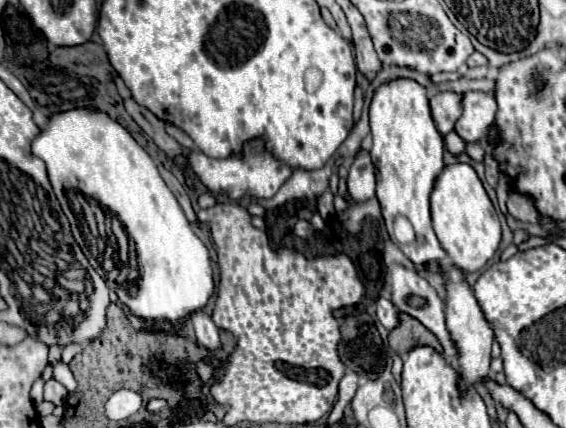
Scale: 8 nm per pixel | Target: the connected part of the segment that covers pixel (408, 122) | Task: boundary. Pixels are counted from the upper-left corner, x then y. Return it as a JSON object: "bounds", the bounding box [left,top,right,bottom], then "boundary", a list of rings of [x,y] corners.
{"bounds":[369,79,447,265],"boundary":[[[397,79],[397,81],[391,81],[391,83],[381,85],[381,87],[375,91],[375,97],[373,97],[373,101],[371,101],[369,121],[371,121],[371,135],[373,135],[371,159],[373,159],[375,175],[377,175],[377,199],[379,199],[379,203],[381,203],[381,213],[383,213],[383,219],[385,219],[385,227],[387,227],[389,237],[395,241],[395,237],[393,237],[393,223],[395,223],[395,217],[407,217],[407,219],[411,221],[413,229],[415,229],[415,241],[413,241],[413,243],[407,243],[407,245],[397,243],[397,247],[403,251],[403,255],[405,255],[407,259],[411,259],[415,265],[429,265],[429,263],[441,263],[441,261],[445,261],[447,255],[445,255],[445,251],[441,249],[441,245],[439,245],[439,241],[437,241],[437,235],[435,235],[435,231],[433,231],[433,227],[431,227],[431,215],[429,215],[429,197],[431,197],[431,191],[433,191],[433,187],[435,187],[435,179],[439,177],[439,173],[441,173],[443,167],[445,167],[445,165],[443,165],[443,135],[437,131],[437,127],[435,127],[435,123],[433,123],[433,117],[431,117],[431,113],[429,113],[429,101],[427,101],[427,91],[425,91],[425,87],[421,87],[419,83],[409,81],[409,79]]]}

